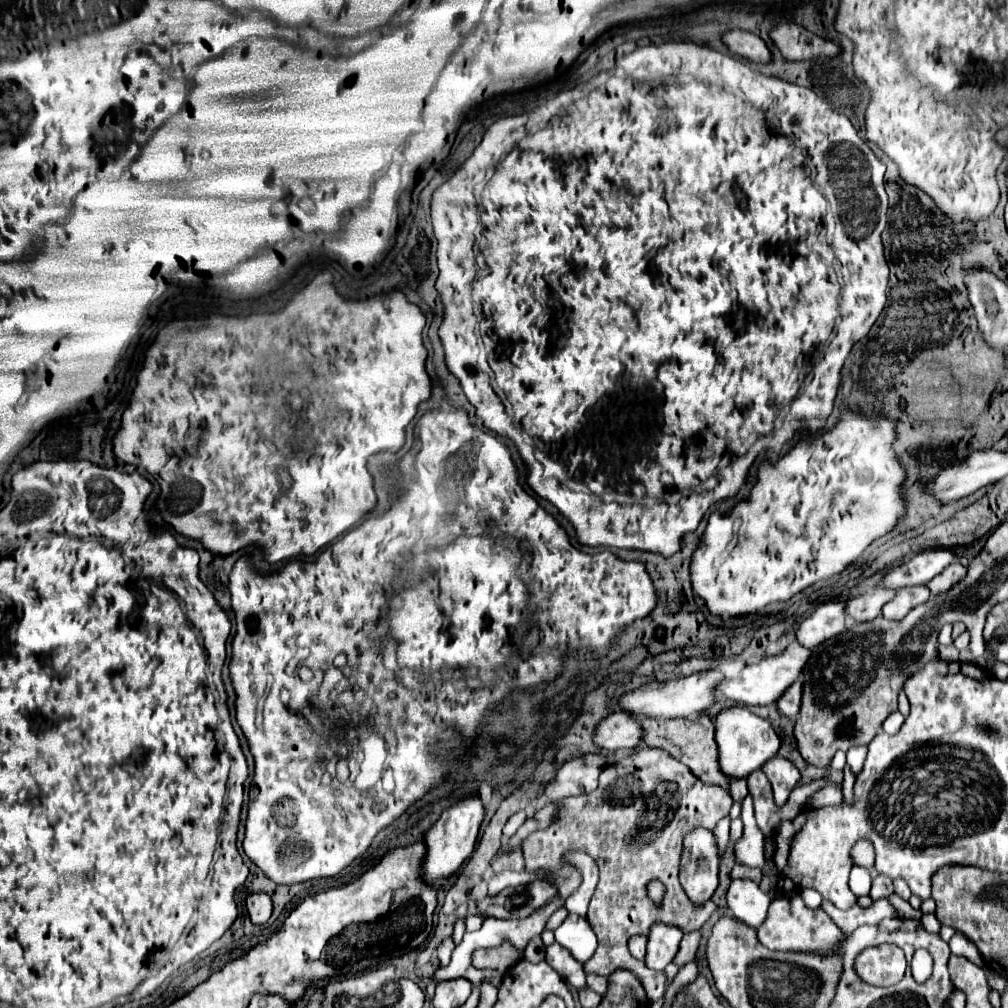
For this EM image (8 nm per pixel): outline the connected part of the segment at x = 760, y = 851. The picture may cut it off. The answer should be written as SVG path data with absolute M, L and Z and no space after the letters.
M752 796L742 800L742 822L744 822L744 836L736 842L736 862L748 868L762 868L764 860L764 834L756 826Z

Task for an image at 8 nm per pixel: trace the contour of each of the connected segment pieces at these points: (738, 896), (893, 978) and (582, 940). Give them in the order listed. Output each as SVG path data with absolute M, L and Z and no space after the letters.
M732 880L728 888L728 910L734 918L758 928L766 920L770 896L752 880Z
M894 944L866 948L856 960L856 972L872 986L898 984L906 972L904 952Z
M568 914L568 918L554 931L556 942L562 944L578 962L586 962L596 950L596 936L586 918Z

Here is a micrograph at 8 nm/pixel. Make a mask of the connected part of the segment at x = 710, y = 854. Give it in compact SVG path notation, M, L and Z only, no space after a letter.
M706 828L692 830L684 840L680 882L694 904L704 904L712 898L718 886L718 866L720 852L712 832Z

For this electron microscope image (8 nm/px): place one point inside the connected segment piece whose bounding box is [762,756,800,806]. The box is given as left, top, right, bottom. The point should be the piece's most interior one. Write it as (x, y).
(783, 775)

